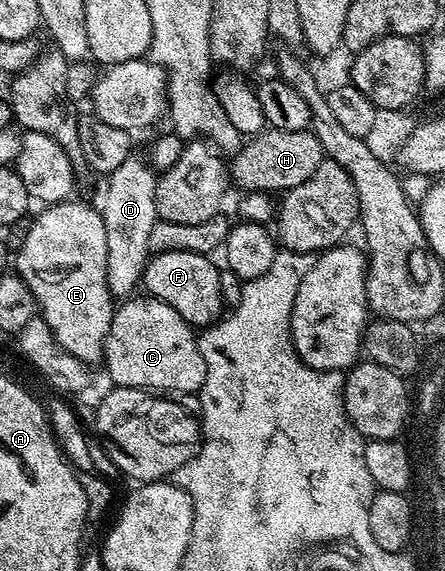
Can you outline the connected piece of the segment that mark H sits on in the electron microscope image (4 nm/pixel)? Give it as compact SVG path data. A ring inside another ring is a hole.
M269 128L245 142L231 159L233 161L228 165L229 178L240 190L285 193L300 186L317 170L324 160L324 152L311 130L292 132Z

